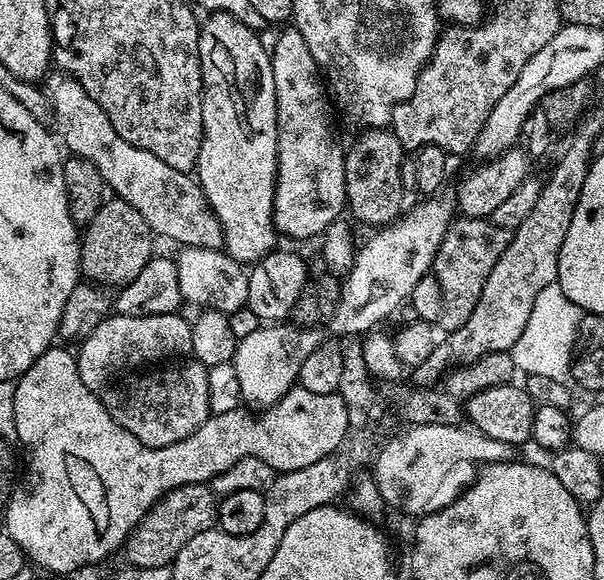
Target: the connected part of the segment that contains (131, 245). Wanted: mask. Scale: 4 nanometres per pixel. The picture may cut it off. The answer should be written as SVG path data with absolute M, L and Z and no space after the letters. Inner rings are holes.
M110 196L102 200L95 219L84 226L81 243L81 271L94 285L120 287L131 283L155 255L155 236L147 220L123 199Z

